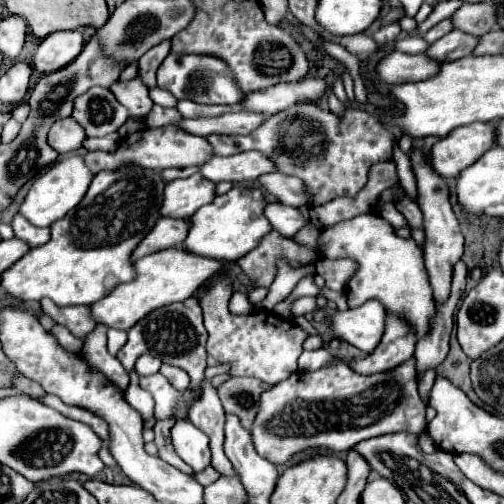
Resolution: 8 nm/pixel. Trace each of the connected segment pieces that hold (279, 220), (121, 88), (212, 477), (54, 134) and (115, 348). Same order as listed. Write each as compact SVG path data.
M269 202L263 214L271 222L273 230L277 230L283 236L295 236L299 228L305 224L305 218L299 214L297 208L291 208L279 202Z
M137 76L133 80L117 80L111 84L111 92L115 94L115 98L127 106L131 118L139 118L139 116L147 116L149 108L153 106L147 86L143 84L143 80Z
M209 466L209 468L205 468L203 472L195 474L195 480L197 480L197 482L201 482L203 486L209 486L209 484L213 484L219 476L221 476L221 474L219 474L213 466Z
M71 116L57 120L49 130L49 144L59 152L67 154L73 150L79 150L85 142L85 130L81 124L77 124Z
M109 330L107 332L107 350L109 350L109 354L115 356L125 342L127 342L127 332L123 332L123 330Z

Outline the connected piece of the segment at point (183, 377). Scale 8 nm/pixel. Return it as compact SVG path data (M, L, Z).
M163 364L163 366L161 366L161 374L163 374L177 390L185 390L185 388L189 386L189 376L187 376L187 372L181 370L181 368L175 368L175 366L171 366L171 364Z

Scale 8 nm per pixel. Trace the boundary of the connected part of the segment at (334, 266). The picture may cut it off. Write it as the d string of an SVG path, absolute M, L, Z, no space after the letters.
M319 260L315 266L317 274L325 278L325 286L329 290L343 290L355 272L353 260Z

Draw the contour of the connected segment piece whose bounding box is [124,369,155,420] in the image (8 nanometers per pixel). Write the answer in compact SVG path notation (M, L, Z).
M135 369L129 376L130 383L124 393L126 401L141 414L144 420L153 418L155 403L151 394L140 387L139 375Z

